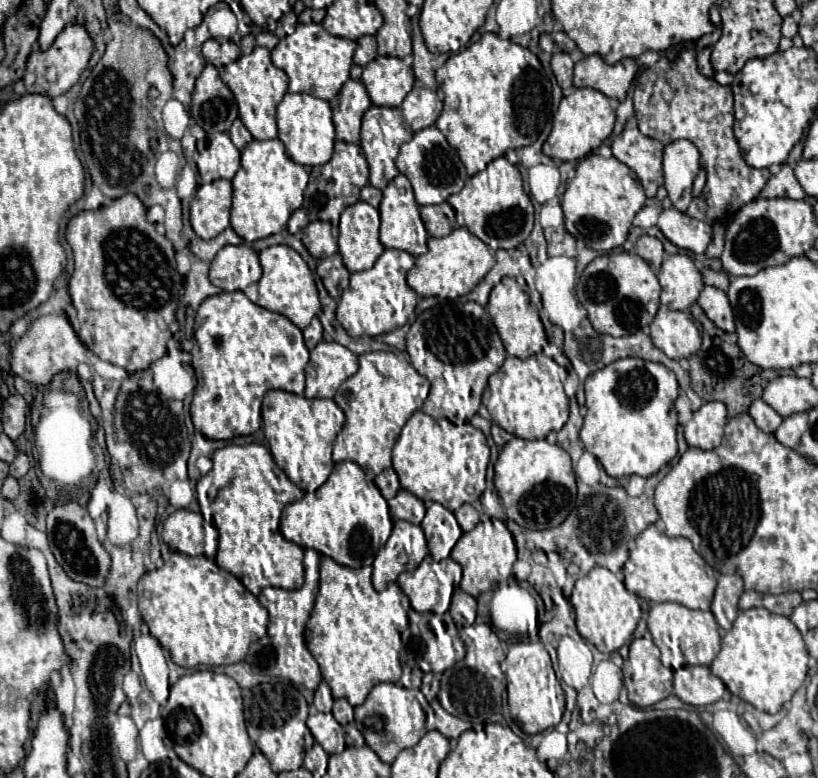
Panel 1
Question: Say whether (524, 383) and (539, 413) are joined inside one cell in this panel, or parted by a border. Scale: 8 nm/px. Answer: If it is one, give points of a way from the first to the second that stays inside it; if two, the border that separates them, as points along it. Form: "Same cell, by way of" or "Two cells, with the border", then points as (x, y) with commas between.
Same cell, by way of (533, 398)

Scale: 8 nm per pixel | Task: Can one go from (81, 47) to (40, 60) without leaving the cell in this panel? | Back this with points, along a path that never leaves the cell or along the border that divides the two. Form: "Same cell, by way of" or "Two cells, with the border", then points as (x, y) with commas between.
Same cell, by way of (74, 60)

